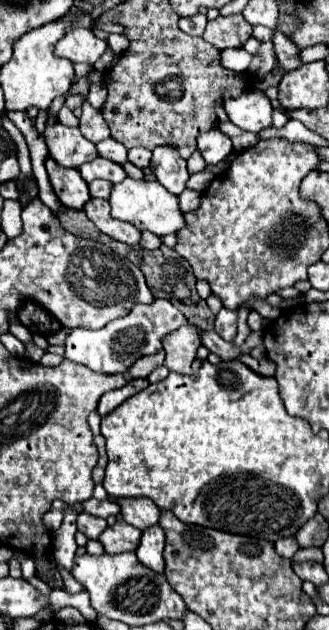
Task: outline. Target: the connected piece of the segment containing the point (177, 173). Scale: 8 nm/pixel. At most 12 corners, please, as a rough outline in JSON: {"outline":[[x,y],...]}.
{"outline":[[169,146],[153,150],[151,172],[173,194],[191,176]]}

